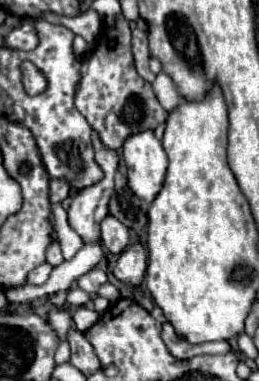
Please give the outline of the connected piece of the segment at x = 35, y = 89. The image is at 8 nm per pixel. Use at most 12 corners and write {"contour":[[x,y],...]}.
{"contour":[[22,62],[22,84],[27,93],[46,90],[47,79],[32,62]]}

